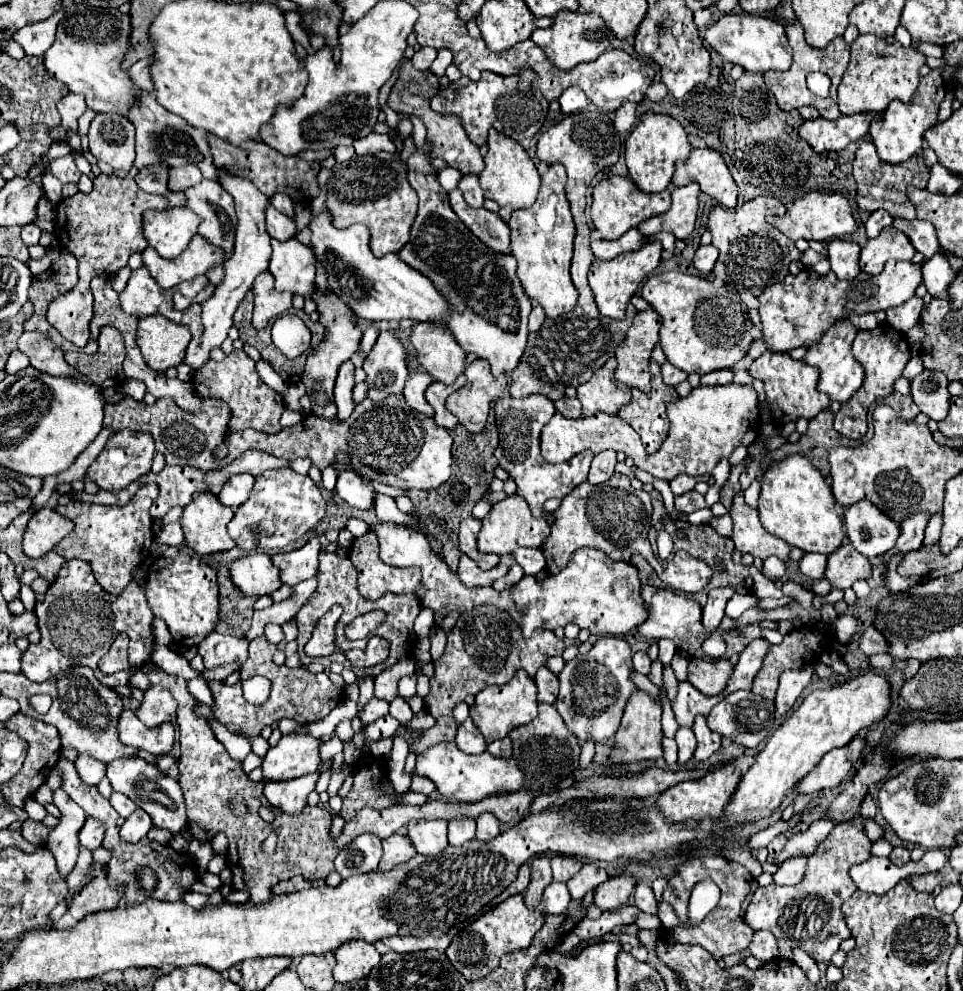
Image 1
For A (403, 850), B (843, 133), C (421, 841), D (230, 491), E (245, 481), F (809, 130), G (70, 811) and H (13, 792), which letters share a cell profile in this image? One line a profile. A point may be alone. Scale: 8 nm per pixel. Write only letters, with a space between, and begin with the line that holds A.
A
B F
C
D E
G
H

